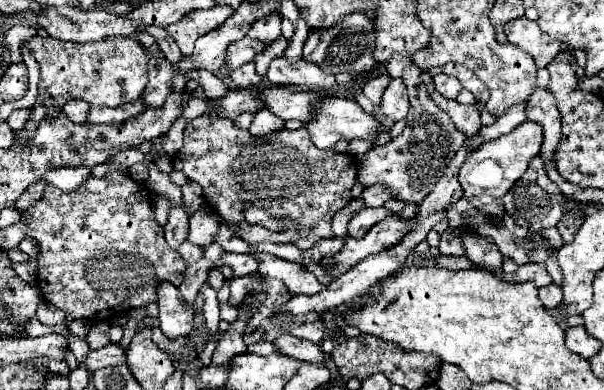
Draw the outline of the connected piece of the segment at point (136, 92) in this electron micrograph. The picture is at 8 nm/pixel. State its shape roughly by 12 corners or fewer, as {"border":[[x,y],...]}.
{"border":[[129,37],[23,43],[41,67],[19,131],[71,99],[117,107],[147,85],[147,53]]}

